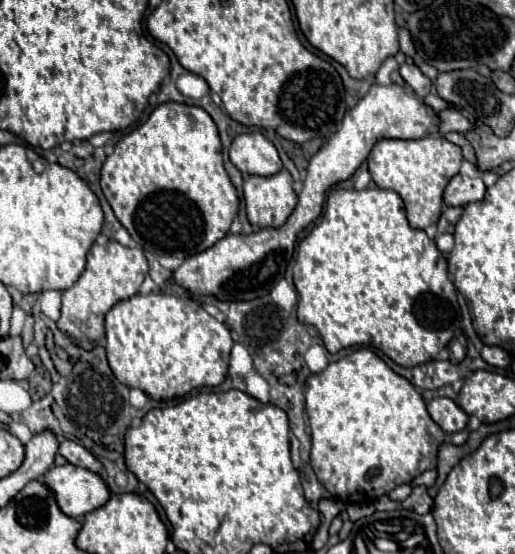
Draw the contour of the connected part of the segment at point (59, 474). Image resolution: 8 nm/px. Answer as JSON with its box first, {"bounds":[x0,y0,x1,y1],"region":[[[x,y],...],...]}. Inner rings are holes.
{"bounds":[44,463,110,517],"region":[[[72,463],[50,469],[44,483],[56,493],[60,509],[70,517],[84,517],[110,499],[110,489],[98,473]]]}

